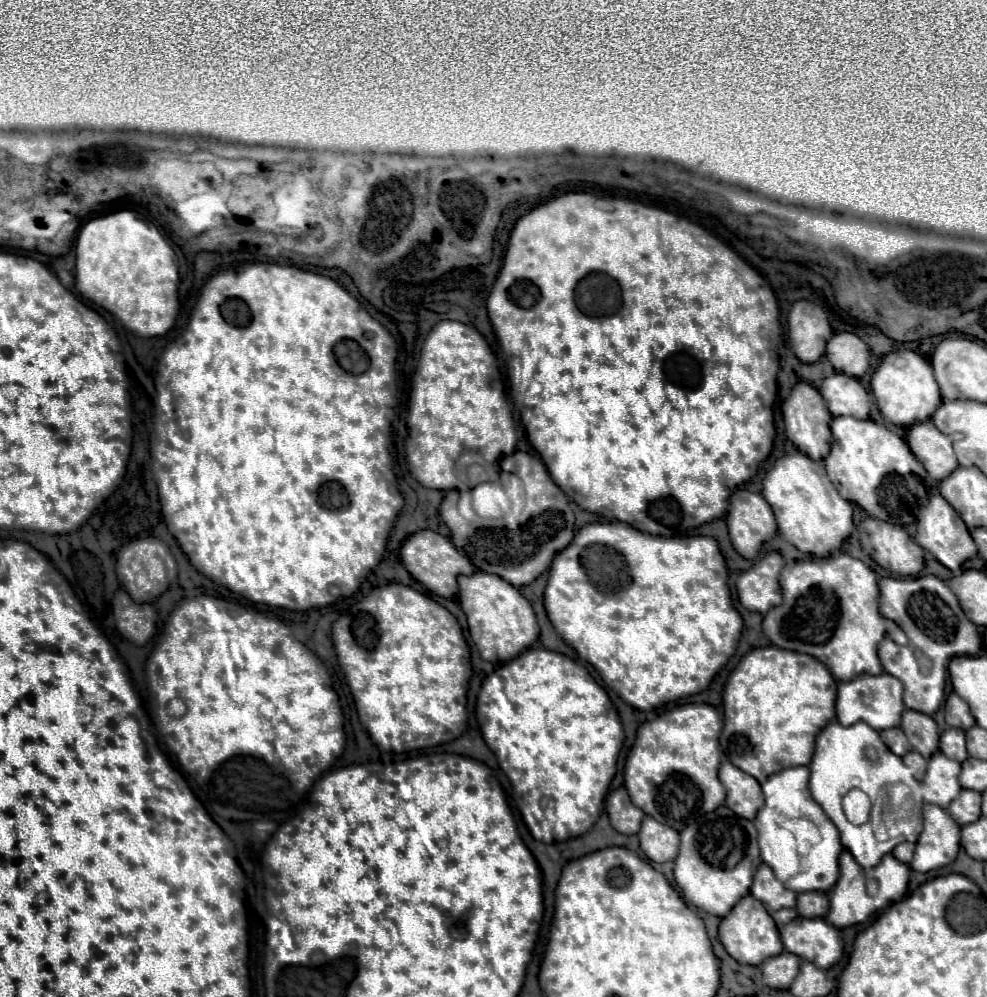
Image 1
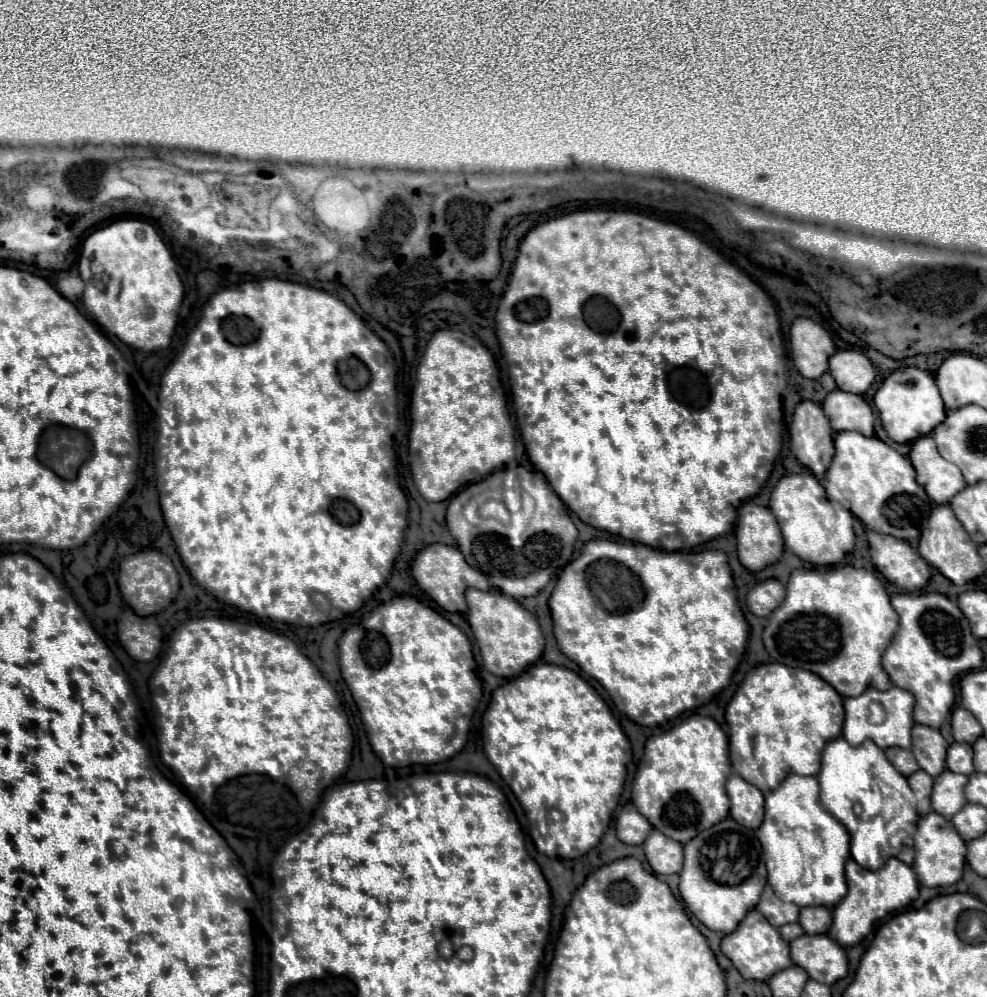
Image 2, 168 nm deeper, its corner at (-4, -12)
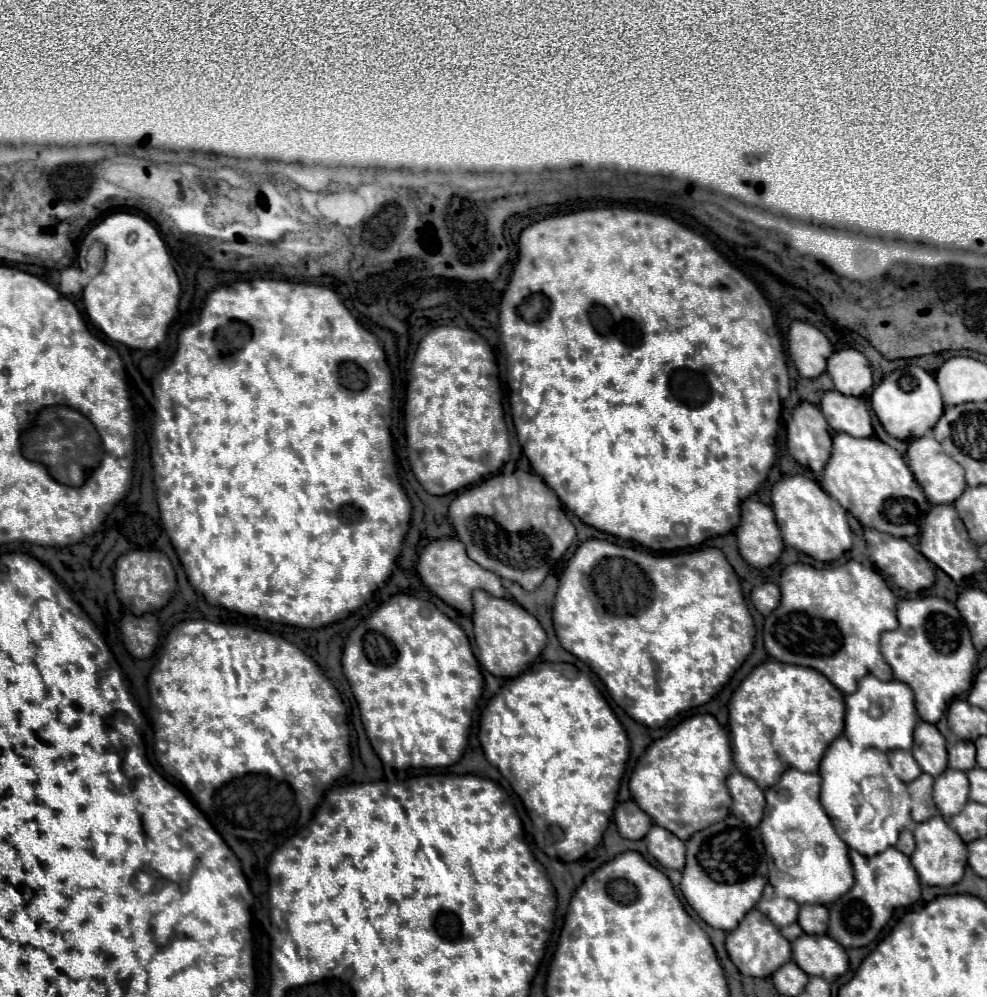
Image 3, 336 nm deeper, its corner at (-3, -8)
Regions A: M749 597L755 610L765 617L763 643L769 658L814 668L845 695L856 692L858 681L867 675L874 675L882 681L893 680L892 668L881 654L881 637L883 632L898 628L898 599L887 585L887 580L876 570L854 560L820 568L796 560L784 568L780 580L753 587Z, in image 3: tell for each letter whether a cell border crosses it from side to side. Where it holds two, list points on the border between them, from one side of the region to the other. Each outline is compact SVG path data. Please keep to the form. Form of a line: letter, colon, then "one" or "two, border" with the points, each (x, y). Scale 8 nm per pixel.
A: two, border (777, 581), (780, 590), (779, 603), (766, 617)

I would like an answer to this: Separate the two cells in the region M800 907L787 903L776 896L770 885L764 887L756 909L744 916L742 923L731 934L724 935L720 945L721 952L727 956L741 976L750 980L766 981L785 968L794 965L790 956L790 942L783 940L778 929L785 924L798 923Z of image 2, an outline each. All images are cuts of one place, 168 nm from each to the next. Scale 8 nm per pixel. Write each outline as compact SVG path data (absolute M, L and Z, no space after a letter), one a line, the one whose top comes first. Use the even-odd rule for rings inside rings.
M770 885L764 887L756 909L768 920L768 924L774 926L775 929L779 929L785 924L798 923L798 918L800 918L800 907L780 900L774 894Z
M757 909L750 910L734 932L724 935L720 949L741 976L750 980L769 980L776 972L794 965L790 956L790 942L783 940L778 929L768 924L768 920Z

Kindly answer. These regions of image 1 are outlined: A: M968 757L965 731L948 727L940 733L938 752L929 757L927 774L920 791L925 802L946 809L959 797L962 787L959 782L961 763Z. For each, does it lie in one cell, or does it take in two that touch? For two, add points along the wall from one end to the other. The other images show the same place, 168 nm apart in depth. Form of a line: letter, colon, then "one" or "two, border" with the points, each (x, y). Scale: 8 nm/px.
A: two, border (938, 751), (952, 759), (956, 759), (960, 763)

